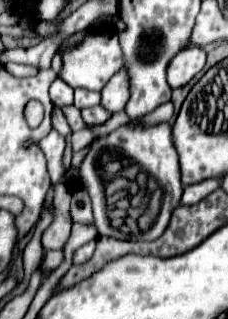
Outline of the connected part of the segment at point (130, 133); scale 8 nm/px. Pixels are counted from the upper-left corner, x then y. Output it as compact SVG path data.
M167 123L149 129L121 125L107 137L95 139L79 175L91 197L99 235L113 239L159 239L171 221L171 211L181 203L183 195L179 159Z

